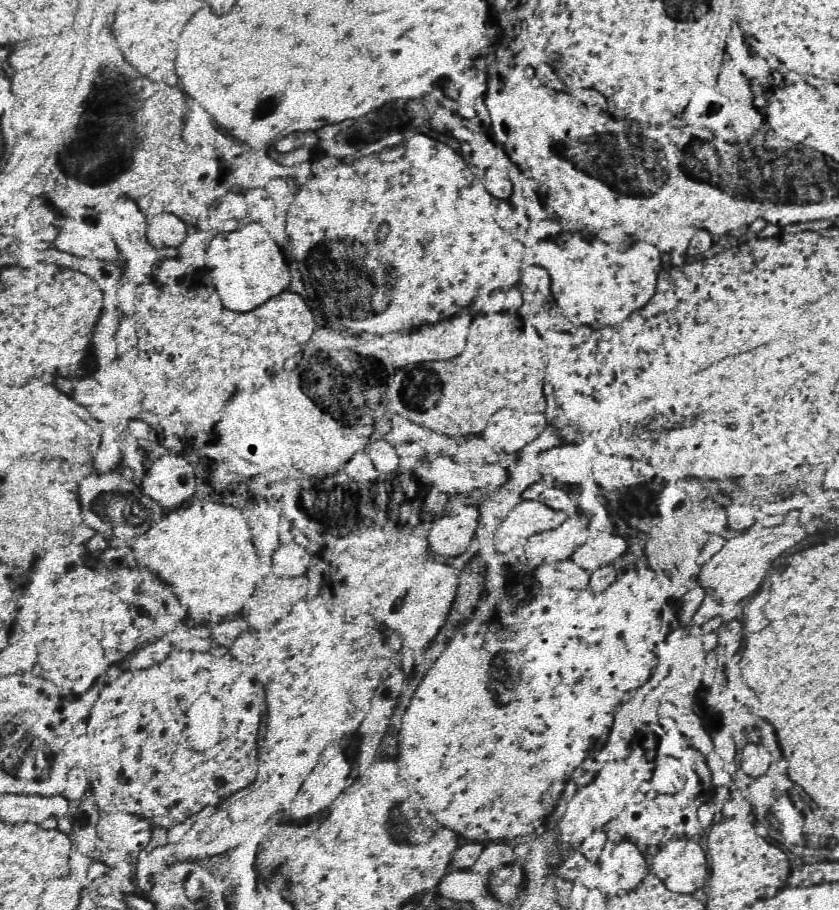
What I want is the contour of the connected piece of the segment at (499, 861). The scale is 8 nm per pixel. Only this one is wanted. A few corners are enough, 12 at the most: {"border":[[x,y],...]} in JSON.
{"border":[[491,841],[471,871],[489,871],[515,859],[509,843]]}

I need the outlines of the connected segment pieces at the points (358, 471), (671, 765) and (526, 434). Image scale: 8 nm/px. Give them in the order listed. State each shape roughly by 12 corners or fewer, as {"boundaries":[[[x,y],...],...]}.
{"boundaries":[[[355,453],[343,473],[357,481],[375,481],[369,455]],[[659,757],[651,789],[655,793],[679,793],[685,777],[677,761]],[[499,409],[483,439],[515,453],[547,425],[545,413]]]}

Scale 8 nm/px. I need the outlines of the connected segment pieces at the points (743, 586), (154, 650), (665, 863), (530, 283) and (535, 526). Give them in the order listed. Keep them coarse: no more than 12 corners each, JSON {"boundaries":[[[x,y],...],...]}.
{"boundaries":[[[799,523],[751,529],[701,569],[717,601],[743,601],[785,551],[809,533]],[[165,639],[149,641],[133,653],[131,669],[161,663],[171,651]],[[673,837],[651,857],[667,889],[693,893],[707,879],[705,847]],[[525,265],[519,285],[539,293],[555,311],[549,297],[549,275],[539,265]],[[521,499],[505,523],[529,539],[561,525],[567,515],[537,499]]]}

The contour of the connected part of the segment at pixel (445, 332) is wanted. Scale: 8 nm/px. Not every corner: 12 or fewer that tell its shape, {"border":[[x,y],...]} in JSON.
{"border":[[473,315],[389,333],[401,365],[465,351]]}

